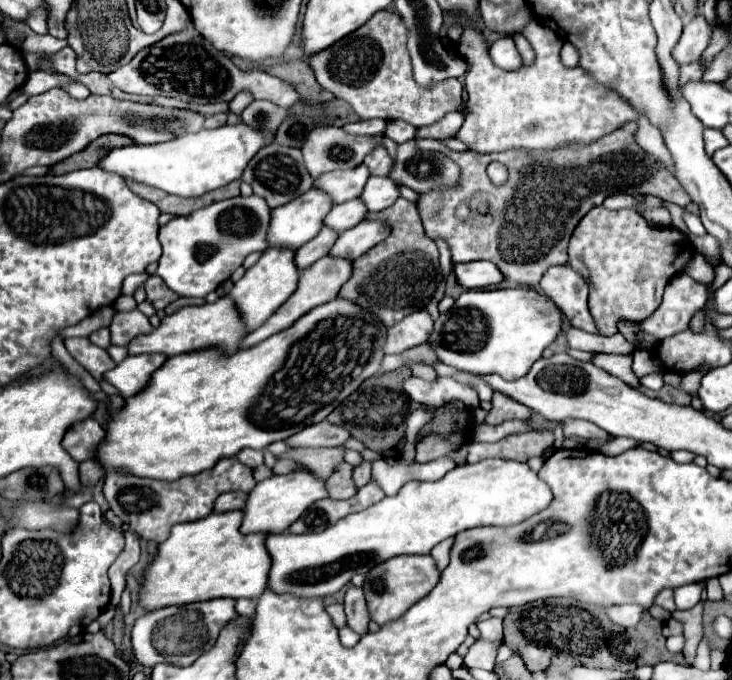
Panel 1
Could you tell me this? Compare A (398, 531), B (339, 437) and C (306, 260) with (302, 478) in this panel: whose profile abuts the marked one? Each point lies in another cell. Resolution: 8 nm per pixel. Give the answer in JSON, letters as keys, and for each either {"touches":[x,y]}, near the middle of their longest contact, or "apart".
{"A":{"touches":[277,533]},"B":"apart","C":"apart"}

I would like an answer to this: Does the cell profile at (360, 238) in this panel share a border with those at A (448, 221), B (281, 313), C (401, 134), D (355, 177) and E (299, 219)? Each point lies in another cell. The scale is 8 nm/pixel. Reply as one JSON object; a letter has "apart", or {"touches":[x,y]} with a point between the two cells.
{"A":"apart","B":{"touches":[341,257]},"C":"apart","D":"apart","E":"apart"}

